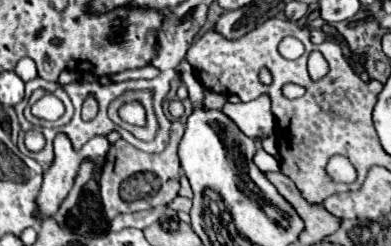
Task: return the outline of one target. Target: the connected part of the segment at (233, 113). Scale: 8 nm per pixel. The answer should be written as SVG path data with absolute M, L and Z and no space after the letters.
M268 94L252 100L252 102L226 102L222 112L250 138L256 136L272 136L276 128L276 120L271 110L271 100Z

